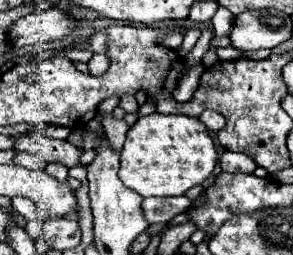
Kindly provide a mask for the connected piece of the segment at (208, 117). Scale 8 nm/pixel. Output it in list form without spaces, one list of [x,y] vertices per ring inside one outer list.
[[[204,111],[204,113],[200,115],[200,121],[202,121],[212,133],[216,133],[218,127],[224,127],[224,117],[222,117],[220,113],[216,113],[216,111]]]

